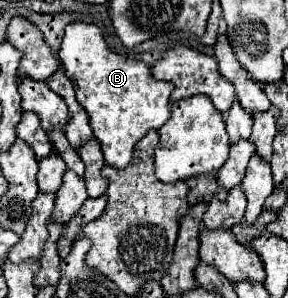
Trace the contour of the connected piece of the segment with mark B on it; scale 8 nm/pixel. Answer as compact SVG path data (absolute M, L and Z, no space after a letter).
M75 21L65 27L59 59L65 75L75 83L77 101L89 115L105 163L115 169L125 169L131 161L135 143L149 129L159 129L171 117L169 95L173 85L153 79L151 69L145 63L113 53L107 47L101 29L91 23Z

